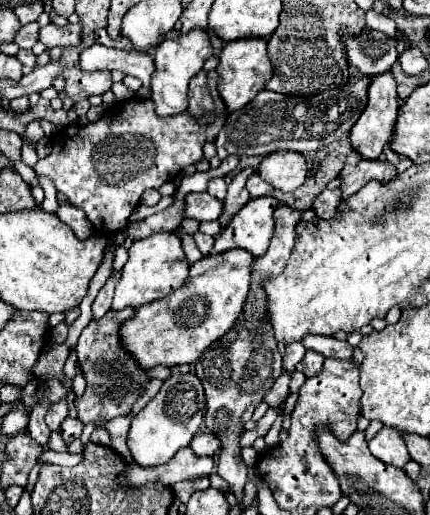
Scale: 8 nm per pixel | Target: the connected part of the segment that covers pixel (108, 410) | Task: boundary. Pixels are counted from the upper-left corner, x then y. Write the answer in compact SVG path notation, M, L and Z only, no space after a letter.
M109 311L101 319L93 319L81 333L79 343L75 347L79 355L79 365L87 381L87 389L81 397L75 399L77 419L87 425L95 421L111 421L119 415L129 415L135 401L143 397L147 383L147 371L133 359L133 355L123 347L119 329L121 325L131 319L135 311Z

